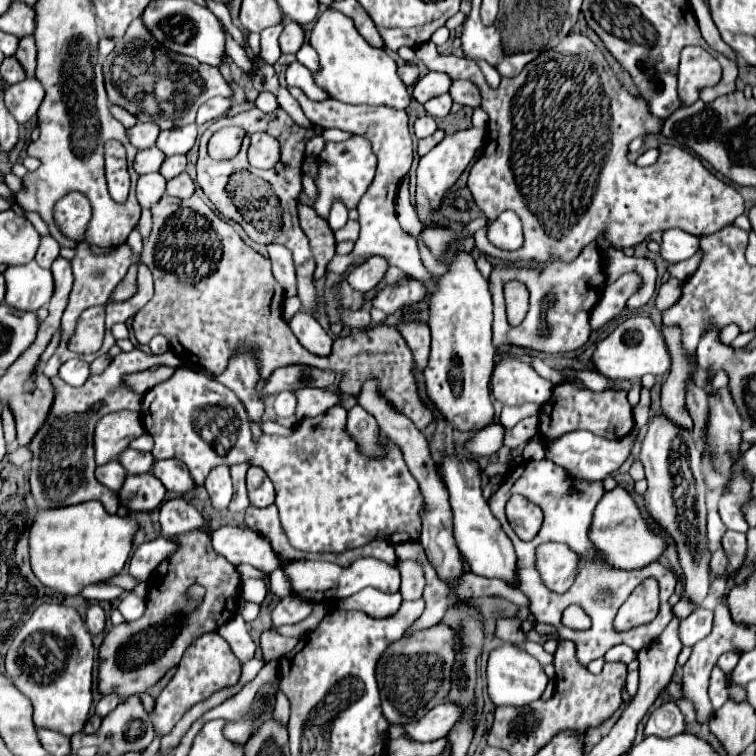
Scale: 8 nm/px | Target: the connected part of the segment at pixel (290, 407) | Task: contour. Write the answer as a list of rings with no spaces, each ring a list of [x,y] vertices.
[[[284,390],[278,394],[276,402],[274,402],[274,410],[278,418],[290,418],[294,416],[294,408],[296,408],[296,398],[292,394],[292,390]]]

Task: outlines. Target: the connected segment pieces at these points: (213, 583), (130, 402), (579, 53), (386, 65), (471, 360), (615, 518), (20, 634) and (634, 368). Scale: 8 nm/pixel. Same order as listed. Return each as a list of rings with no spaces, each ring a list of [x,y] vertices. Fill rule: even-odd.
[[[194,530],[174,536],[172,540],[180,542],[180,550],[164,560],[150,576],[144,616],[134,622],[114,626],[100,646],[98,688],[102,694],[116,692],[124,698],[146,692],[170,668],[178,666],[184,650],[196,636],[218,630],[236,614],[240,576],[236,574],[234,566],[224,560],[224,556],[214,552],[210,536],[206,532]],[[194,582],[206,588],[206,596],[196,608],[196,616],[192,616],[192,606],[184,598],[186,588]],[[180,610],[190,612],[190,618],[178,616]]]
[[[134,348],[132,352],[120,352],[116,358],[112,358],[110,366],[102,374],[90,376],[88,382],[80,388],[68,386],[60,376],[50,378],[54,386],[54,402],[50,406],[46,422],[28,444],[32,452],[30,486],[32,486],[32,496],[38,508],[46,510],[46,508],[60,508],[60,506],[72,506],[72,504],[80,504],[88,500],[98,500],[104,504],[106,512],[116,514],[120,506],[118,494],[104,488],[94,476],[94,470],[96,470],[94,428],[96,428],[96,422],[110,412],[116,412],[116,410],[138,412],[142,394],[128,388],[124,384],[124,376],[136,374],[160,364],[164,362],[158,356],[144,354],[140,348]]]
[[[570,32],[556,48],[544,50],[538,58],[528,62],[518,76],[502,78],[498,88],[486,82],[474,60],[438,54],[434,42],[420,44],[416,56],[430,70],[446,72],[452,80],[472,80],[482,92],[482,110],[488,114],[486,142],[480,160],[470,170],[468,190],[488,220],[494,220],[504,210],[514,210],[524,226],[524,246],[518,252],[500,252],[488,242],[486,232],[476,232],[474,248],[484,256],[494,256],[508,264],[526,260],[534,260],[536,264],[546,264],[546,260],[568,264],[584,246],[596,242],[600,236],[604,236],[612,248],[636,246],[650,234],[668,228],[680,228],[700,238],[718,232],[744,212],[742,196],[730,184],[710,174],[695,155],[676,144],[661,145],[660,158],[652,166],[640,168],[628,160],[628,144],[638,138],[638,134],[660,133],[666,118],[654,116],[640,94],[632,96],[618,82],[598,46],[584,34]]]
[[[328,8],[316,20],[310,46],[320,56],[320,68],[312,74],[314,84],[346,104],[384,104],[392,108],[408,108],[410,94],[396,74],[396,62],[384,52],[372,48],[360,32],[354,28],[352,20],[342,12]]]
[[[464,250],[452,254],[450,270],[438,280],[428,300],[432,352],[424,370],[426,394],[442,418],[460,432],[478,432],[494,422],[490,400],[490,374],[494,368],[492,346],[492,292],[478,272],[474,258]]]
[[[622,486],[606,492],[596,506],[592,528],[590,528],[590,540],[596,544],[596,548],[604,554],[604,558],[614,566],[622,570],[638,570],[646,568],[652,562],[658,562],[660,556],[664,556],[668,542],[664,536],[654,532],[648,522],[642,518],[640,508],[636,506],[632,494],[624,490]]]
[[[46,602],[14,634],[6,654],[6,674],[32,702],[36,728],[56,730],[64,736],[84,732],[92,708],[94,644],[76,608]]]
[[[634,316],[618,324],[608,338],[598,342],[592,362],[608,378],[632,380],[632,378],[642,378],[644,374],[664,376],[666,372],[670,372],[670,352],[666,348],[666,342],[658,326],[646,316]]]

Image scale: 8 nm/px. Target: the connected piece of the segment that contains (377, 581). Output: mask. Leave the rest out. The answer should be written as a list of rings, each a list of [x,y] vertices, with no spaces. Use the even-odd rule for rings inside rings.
[[[358,558],[350,566],[338,566],[332,562],[296,560],[283,567],[284,572],[290,580],[290,590],[292,594],[306,598],[310,602],[326,602],[328,600],[342,600],[348,598],[356,592],[360,592],[366,586],[372,586],[380,592],[394,594],[400,588],[400,572],[396,566],[386,564],[376,558]]]

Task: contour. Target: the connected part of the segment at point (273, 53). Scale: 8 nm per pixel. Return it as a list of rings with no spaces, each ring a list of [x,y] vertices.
[[[278,24],[278,26],[272,26],[272,28],[266,28],[262,34],[260,34],[260,54],[252,60],[252,70],[248,72],[248,78],[254,78],[260,64],[276,64],[278,58],[280,58],[280,48],[278,48],[278,36],[282,32],[284,24]]]

